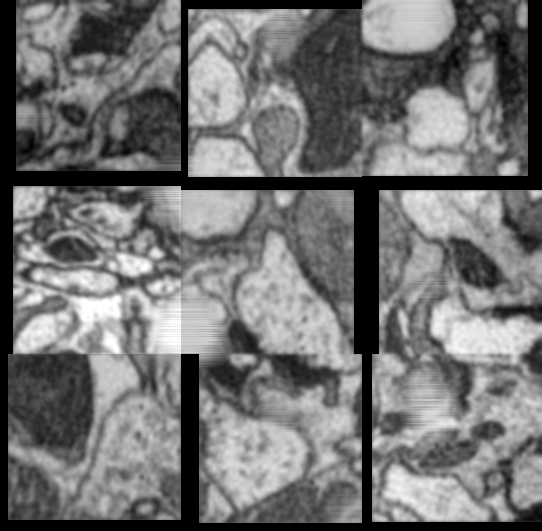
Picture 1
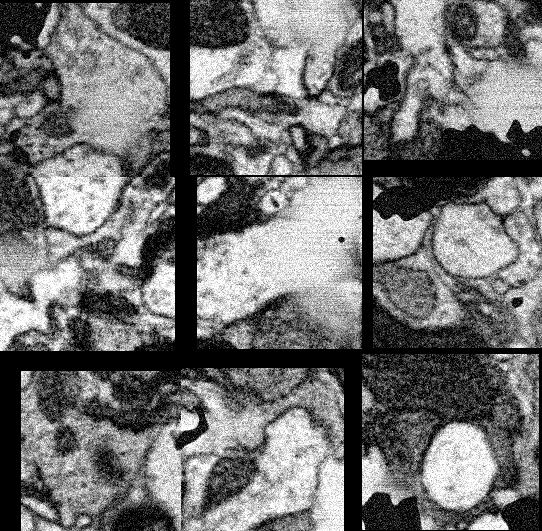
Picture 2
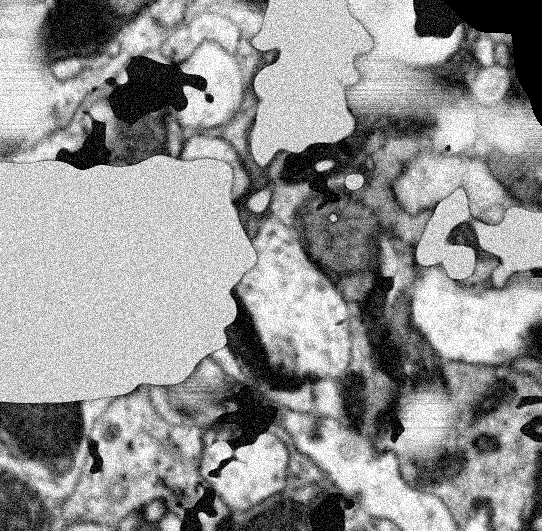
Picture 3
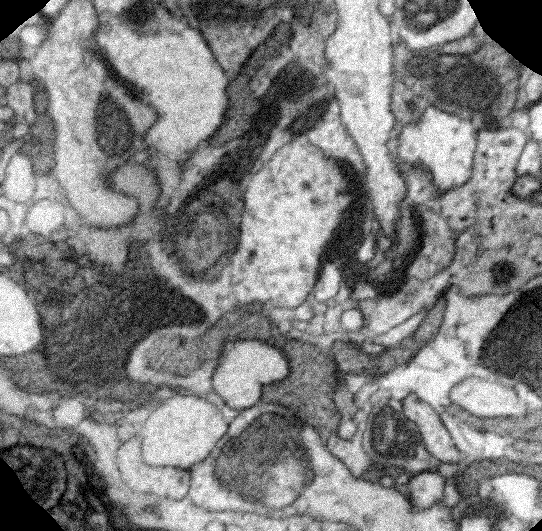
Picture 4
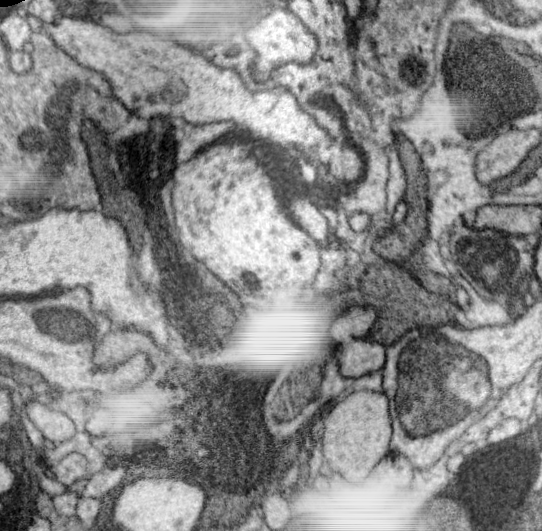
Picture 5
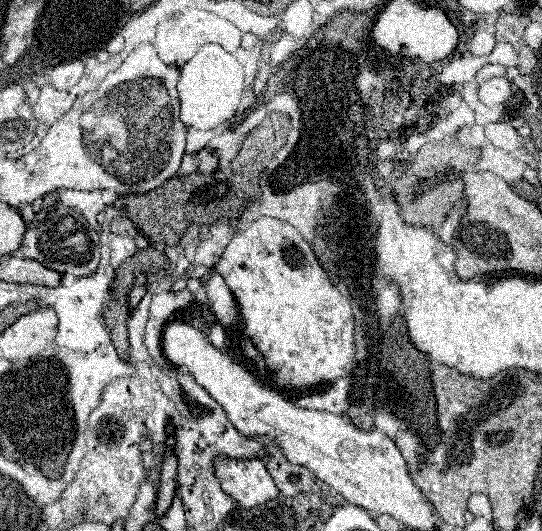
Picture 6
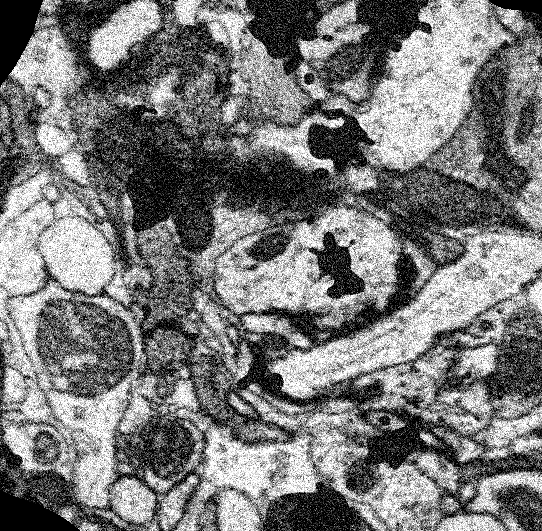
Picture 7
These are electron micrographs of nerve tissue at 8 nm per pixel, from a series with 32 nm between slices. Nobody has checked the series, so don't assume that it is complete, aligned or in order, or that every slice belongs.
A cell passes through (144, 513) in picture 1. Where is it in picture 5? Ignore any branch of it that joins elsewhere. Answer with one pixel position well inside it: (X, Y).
(352, 5)

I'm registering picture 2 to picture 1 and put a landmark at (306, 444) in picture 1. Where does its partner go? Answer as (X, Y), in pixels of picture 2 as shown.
(82, 236)

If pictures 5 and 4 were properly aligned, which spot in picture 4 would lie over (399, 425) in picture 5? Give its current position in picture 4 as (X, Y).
(212, 458)

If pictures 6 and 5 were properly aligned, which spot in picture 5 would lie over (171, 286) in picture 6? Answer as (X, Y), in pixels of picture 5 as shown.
(365, 222)

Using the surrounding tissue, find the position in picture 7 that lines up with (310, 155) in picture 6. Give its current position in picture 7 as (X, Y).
(190, 200)

